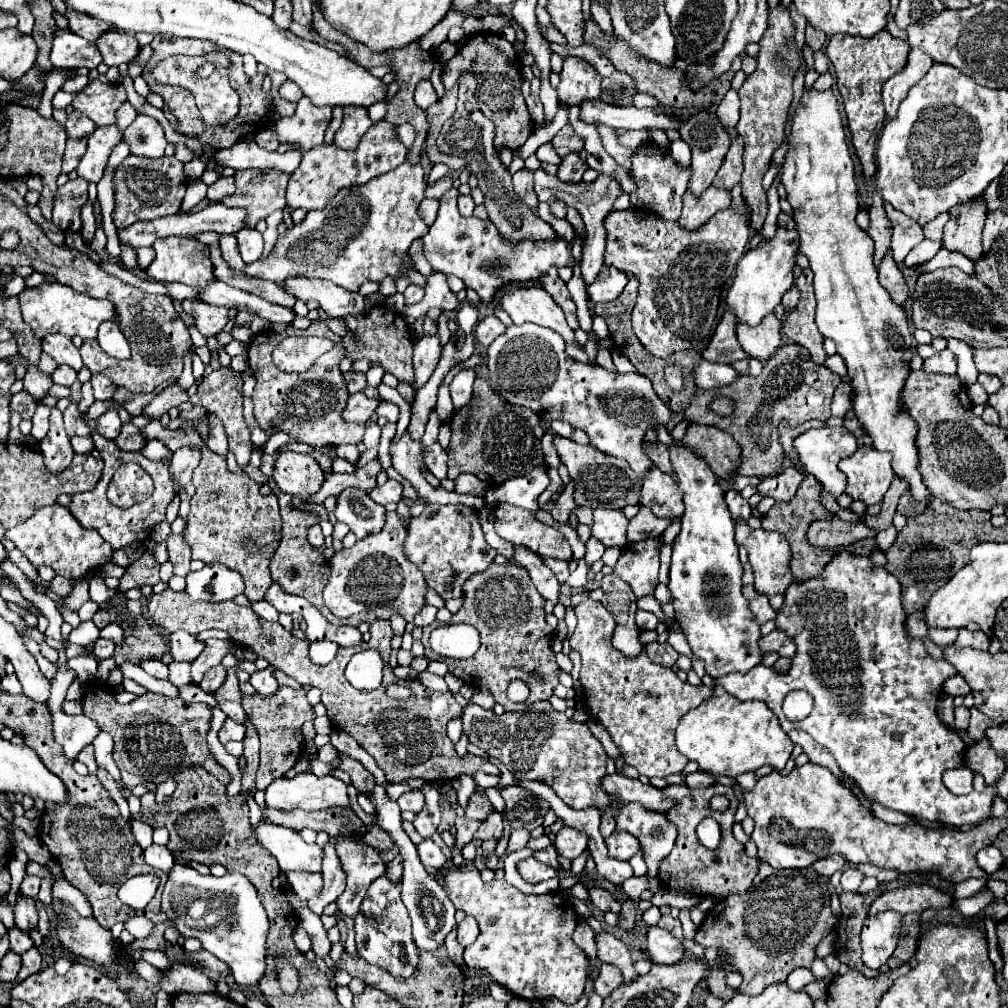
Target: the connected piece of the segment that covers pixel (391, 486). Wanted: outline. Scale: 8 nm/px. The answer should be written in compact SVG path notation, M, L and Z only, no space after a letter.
M388 480L384 486L376 486L372 492L370 492L370 498L376 502L376 504L398 504L402 500L402 490L404 486L398 482L398 480Z

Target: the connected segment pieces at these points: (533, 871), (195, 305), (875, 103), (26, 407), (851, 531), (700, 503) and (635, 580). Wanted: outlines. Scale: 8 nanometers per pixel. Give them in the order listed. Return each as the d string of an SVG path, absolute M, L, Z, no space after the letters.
M532 856L526 858L526 860L520 860L520 862L516 864L516 868L518 868L520 876L522 876L526 882L530 882L530 884L538 884L538 882L542 882L542 880L548 880L548 878L558 876L558 872L556 872L554 868L550 868L550 866L542 864L542 862L538 862L538 860L532 858Z
M184 300L184 312L192 314L196 328L204 336L216 336L228 322L228 308L218 308L210 304L202 304L200 300Z
M880 30L872 38L836 34L836 36L828 38L824 52L830 58L834 72L836 72L836 84L838 84L842 104L844 104L844 110L848 116L848 130L852 134L852 144L862 162L864 176L870 178L876 170L876 164L874 164L876 142L878 142L880 130L886 120L880 90L882 90L882 84L890 76L902 72L902 68L906 66L910 44L908 44L908 40L894 38L888 30Z
M24 390L14 394L12 400L10 400L10 410L18 412L22 418L32 418L34 416L34 408L36 408L34 398L28 392L24 392Z
M838 516L830 520L814 520L808 528L808 544L818 548L836 548L836 546L848 546L862 538L876 536L874 530L870 530L862 520L856 524L844 522Z
M680 442L670 446L670 456L674 470L680 478L678 486L684 492L686 510L682 514L682 530L672 542L672 566L670 566L670 582L668 588L674 596L676 620L680 622L690 648L698 658L706 662L706 672L716 680L730 672L748 672L750 668L760 664L762 650L758 648L760 628L754 620L750 620L750 612L746 612L746 600L742 596L742 564L738 560L738 546L734 542L734 522L730 510L724 502L724 492L716 482L714 472L706 466L706 462L694 452L686 450Z
M646 538L634 544L626 544L614 566L614 572L632 586L632 592L640 598L652 594L658 584L660 548L662 538Z

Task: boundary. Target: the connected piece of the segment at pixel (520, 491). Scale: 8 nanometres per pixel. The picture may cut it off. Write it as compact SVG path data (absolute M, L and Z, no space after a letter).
M534 466L532 472L528 472L526 476L518 476L518 478L510 478L504 484L490 488L486 492L486 502L490 506L494 504L514 504L520 508L530 510L532 514L538 510L536 506L536 498L548 488L550 484L550 476L548 476L548 466Z

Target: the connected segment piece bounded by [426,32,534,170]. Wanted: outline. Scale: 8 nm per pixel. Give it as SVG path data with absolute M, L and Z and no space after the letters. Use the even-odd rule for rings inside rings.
M478 32L478 34L472 34L466 38L466 42L458 48L456 56L448 62L446 66L446 72L444 72L444 86L446 86L446 92L444 96L434 102L426 114L428 114L428 122L430 122L430 130L428 130L428 138L426 138L426 156L436 164L436 162L444 162L448 164L452 170L462 170L466 168L466 162L462 158L456 158L456 156L446 156L438 150L436 146L436 138L438 138L438 132L442 128L442 124L454 114L454 106L456 106L456 96L458 96L458 80L464 72L472 72L474 76L478 76L478 86L476 86L476 98L482 102L482 112L486 114L488 120L494 122L496 126L496 138L494 138L494 146L496 150L502 150L502 148L518 148L522 146L528 136L532 134L532 120L530 120L530 114L528 114L528 108L526 108L526 102L524 102L524 96L520 92L520 86L522 86L522 74L520 74L520 68L522 68L522 62L520 62L520 56L514 48L514 44L510 44L508 40L504 40L502 36L498 34L490 34L490 32Z

